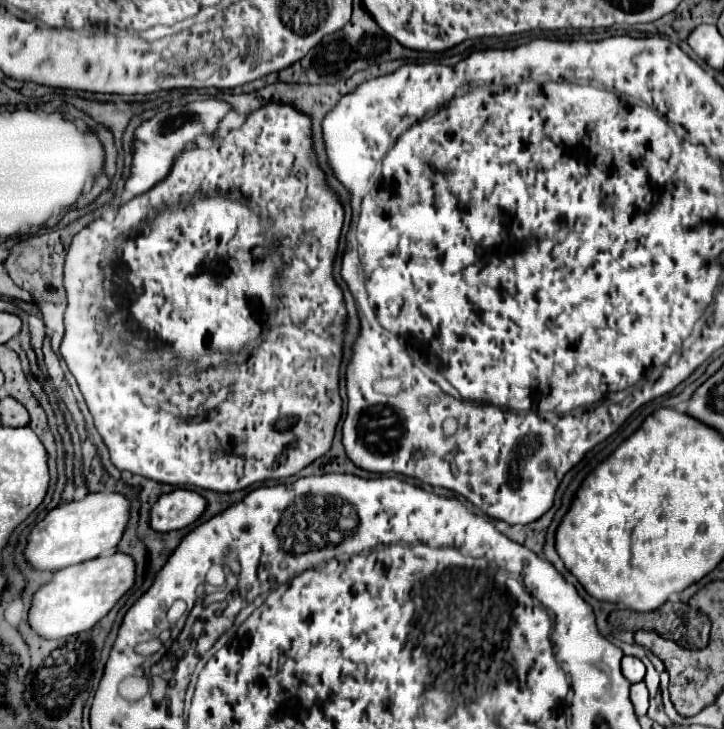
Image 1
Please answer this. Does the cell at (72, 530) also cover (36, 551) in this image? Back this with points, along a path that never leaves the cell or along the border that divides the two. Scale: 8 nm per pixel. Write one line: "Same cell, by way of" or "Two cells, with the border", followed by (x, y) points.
Same cell, by way of (54, 545)

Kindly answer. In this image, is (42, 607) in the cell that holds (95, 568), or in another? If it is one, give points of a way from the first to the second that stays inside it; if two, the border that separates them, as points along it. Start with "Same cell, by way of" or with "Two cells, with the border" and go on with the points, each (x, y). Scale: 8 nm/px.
Same cell, by way of (69, 593)

